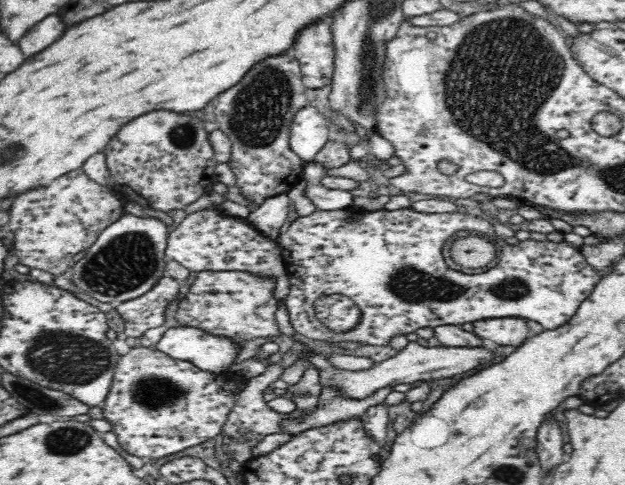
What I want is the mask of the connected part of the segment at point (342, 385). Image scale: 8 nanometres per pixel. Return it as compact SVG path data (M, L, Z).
M408 341L407 346L401 349L395 356L382 362L378 362L373 368L365 371L352 372L334 368L321 353L316 353L312 360L320 372L321 385L337 385L346 396L351 398L365 399L365 396L374 393L385 386L395 387L398 384L407 384L408 382L431 382L437 378L447 378L455 374L469 372L473 368L479 368L481 364L493 361L492 348L471 348L471 347L424 347L417 341Z

